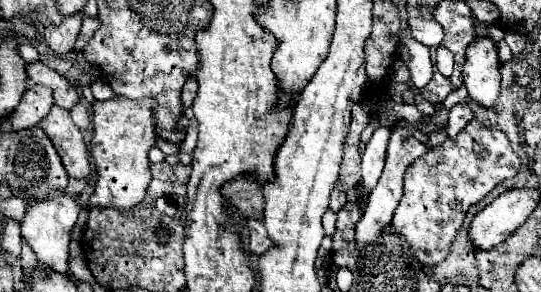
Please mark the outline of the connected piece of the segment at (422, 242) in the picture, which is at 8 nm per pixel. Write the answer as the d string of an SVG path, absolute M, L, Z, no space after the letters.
M472 120L456 138L430 148L406 168L404 196L394 210L392 224L406 236L414 256L422 264L434 266L448 256L468 208L478 204L500 182L514 178L518 170L520 158L506 140L506 134L500 128Z

